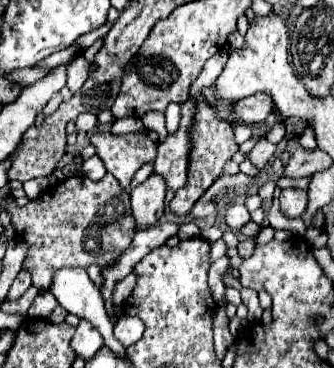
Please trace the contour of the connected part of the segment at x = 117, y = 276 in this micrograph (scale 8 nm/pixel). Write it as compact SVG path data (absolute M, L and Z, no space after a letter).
M165 222L165 224L153 224L149 228L143 228L143 230L137 230L129 250L125 250L125 254L121 254L117 266L111 266L111 268L103 268L103 276L105 276L105 288L101 290L103 298L105 298L105 308L107 308L107 314L115 320L113 316L113 304L111 304L111 294L113 294L113 286L125 278L127 274L131 274L133 266L147 254L151 252L153 248L159 248L163 246L171 236L175 236L179 232L179 226L181 224L173 224L173 222Z

